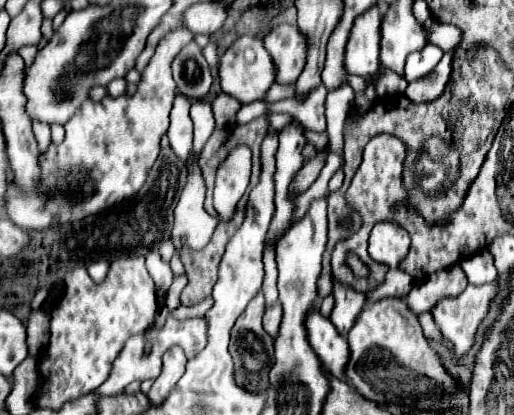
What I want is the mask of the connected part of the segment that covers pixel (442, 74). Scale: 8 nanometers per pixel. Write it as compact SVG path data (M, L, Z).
M453 51L445 53L443 59L439 61L439 65L427 77L411 81L407 85L407 89L405 89L405 97L411 103L415 103L415 105L423 105L423 103L435 101L443 93L443 89L445 89L445 85L449 81L449 75L451 75L451 57L453 57Z

